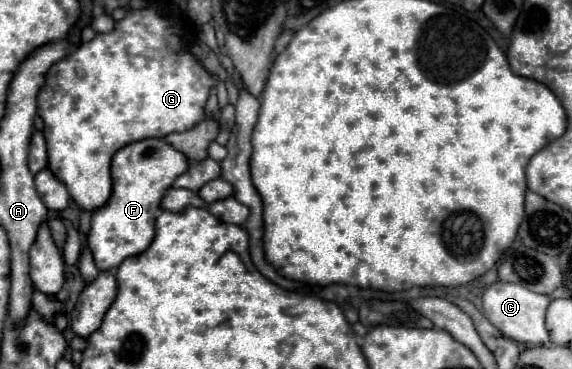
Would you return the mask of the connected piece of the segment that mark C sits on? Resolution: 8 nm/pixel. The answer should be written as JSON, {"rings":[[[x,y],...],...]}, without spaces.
{"rings":[[[504,281],[490,285],[482,295],[482,307],[484,307],[486,319],[502,335],[506,335],[518,343],[526,343],[526,345],[548,345],[550,337],[544,327],[544,315],[546,315],[548,305],[550,305],[548,295],[540,295],[540,293],[534,293],[526,287],[522,287],[522,285],[504,283]]]}

